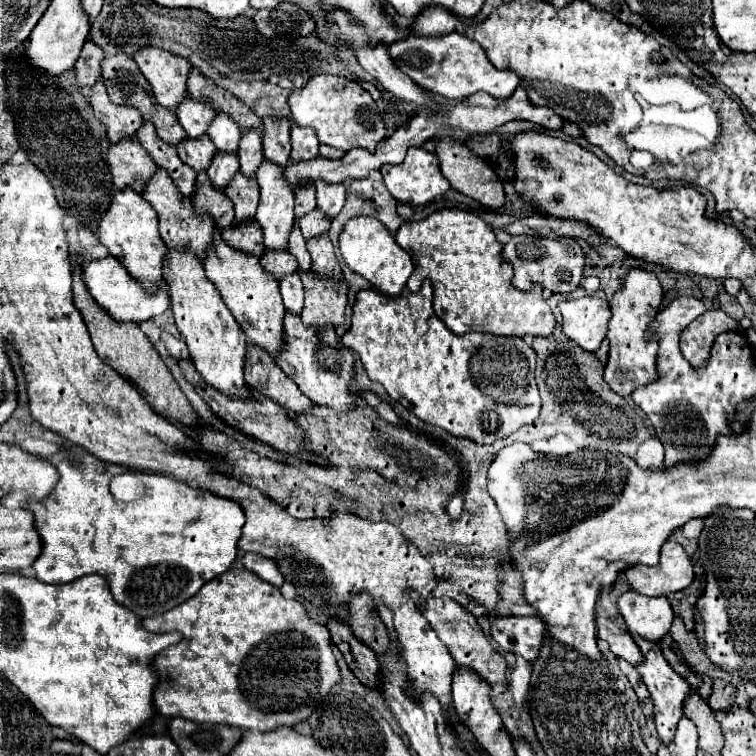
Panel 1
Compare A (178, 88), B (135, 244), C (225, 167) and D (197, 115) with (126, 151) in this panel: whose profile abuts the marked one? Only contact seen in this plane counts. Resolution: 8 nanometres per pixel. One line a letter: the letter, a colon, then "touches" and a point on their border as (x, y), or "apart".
A: apart
B: touches (131, 188)
C: apart
D: apart

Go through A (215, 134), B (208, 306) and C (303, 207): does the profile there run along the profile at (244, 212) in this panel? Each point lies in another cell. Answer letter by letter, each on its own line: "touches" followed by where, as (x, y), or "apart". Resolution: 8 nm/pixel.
A: apart
B: apart
C: apart

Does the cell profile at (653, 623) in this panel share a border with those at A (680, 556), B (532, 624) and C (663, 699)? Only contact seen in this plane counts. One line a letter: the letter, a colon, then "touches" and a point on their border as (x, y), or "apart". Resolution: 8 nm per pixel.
A: touches (647, 594)
B: apart
C: touches (635, 632)

